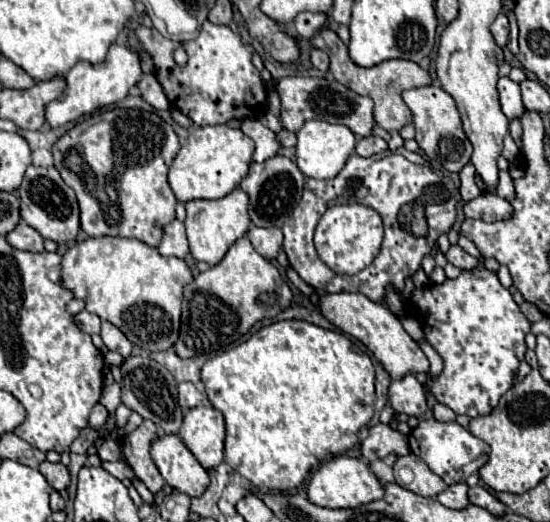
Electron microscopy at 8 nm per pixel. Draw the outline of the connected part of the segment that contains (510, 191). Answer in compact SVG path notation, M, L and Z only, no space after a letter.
M500 171L500 183L498 183L496 195L504 197L504 199L510 199L510 201L516 197L516 193L514 193L514 181L512 181L512 177L510 177L508 171Z

